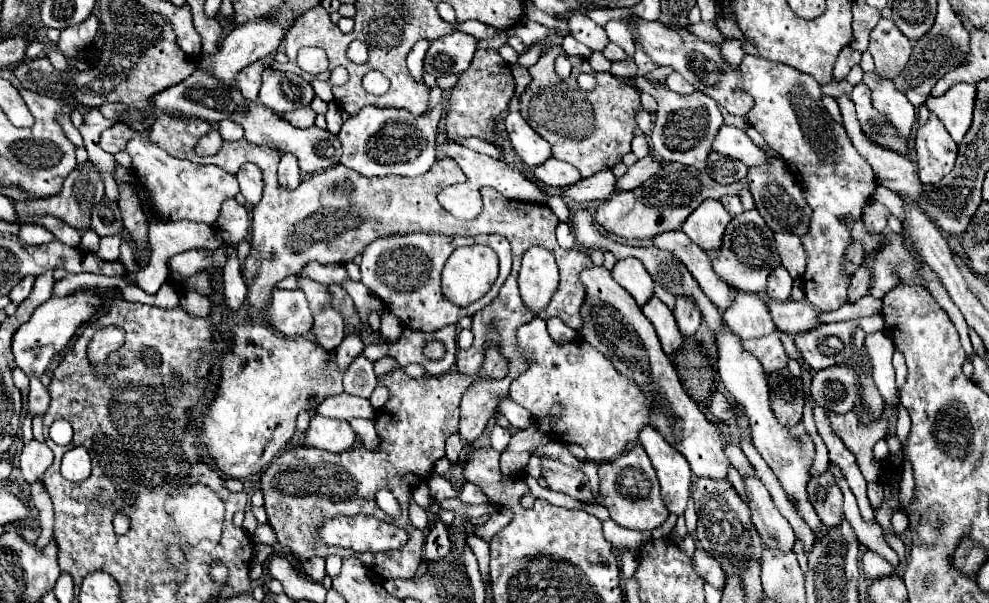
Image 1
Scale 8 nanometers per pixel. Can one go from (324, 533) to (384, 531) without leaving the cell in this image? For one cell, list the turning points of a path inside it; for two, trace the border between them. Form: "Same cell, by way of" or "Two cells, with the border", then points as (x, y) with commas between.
Same cell, by way of (355, 532)

